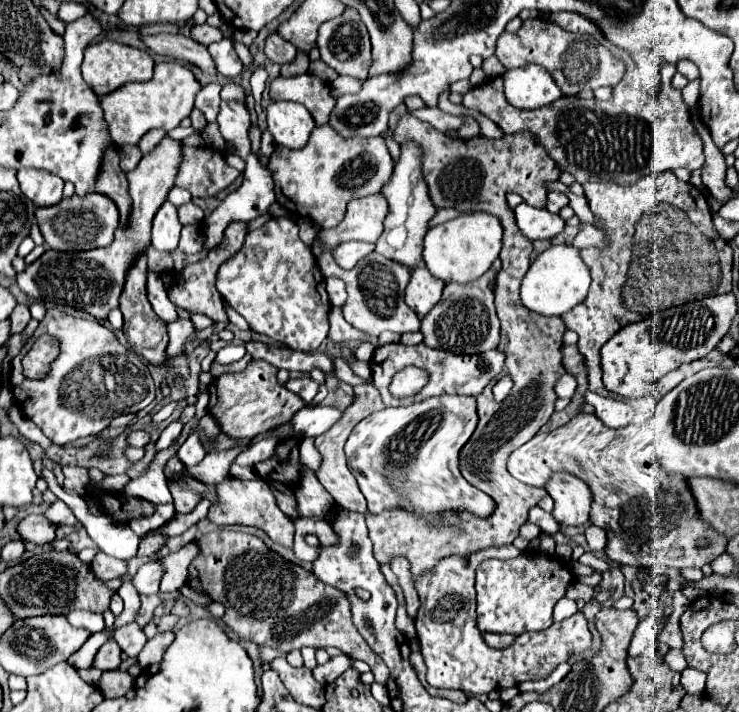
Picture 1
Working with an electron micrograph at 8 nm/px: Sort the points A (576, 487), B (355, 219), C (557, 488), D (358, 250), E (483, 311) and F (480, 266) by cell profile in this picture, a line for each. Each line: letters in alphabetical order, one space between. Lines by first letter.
A C
B
D
E
F

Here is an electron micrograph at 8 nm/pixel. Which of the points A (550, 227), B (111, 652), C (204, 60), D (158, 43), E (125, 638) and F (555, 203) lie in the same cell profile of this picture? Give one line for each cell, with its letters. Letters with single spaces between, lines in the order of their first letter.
A
B
C D
E
F

